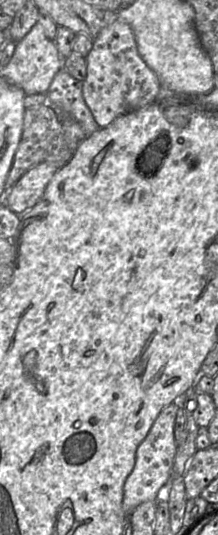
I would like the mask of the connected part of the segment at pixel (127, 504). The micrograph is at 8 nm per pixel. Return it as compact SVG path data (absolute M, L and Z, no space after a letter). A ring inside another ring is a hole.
M181 399L166 406L159 413L148 434L136 450L134 468L127 477L123 487L122 508L126 515L131 514L133 510L144 502L157 500L161 490L166 490L169 487L177 451L174 424L179 407L181 407Z

